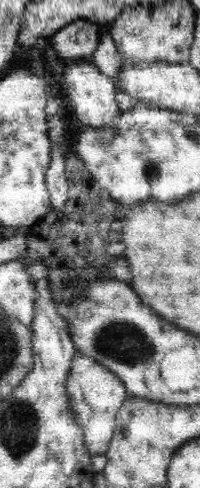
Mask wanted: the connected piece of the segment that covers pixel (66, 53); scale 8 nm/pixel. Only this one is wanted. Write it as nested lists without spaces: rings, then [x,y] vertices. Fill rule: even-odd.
[[[77,19],[63,28],[60,28],[51,36],[53,48],[56,50],[55,54],[59,54],[59,58],[64,61],[86,60],[90,59],[97,44],[99,44],[99,30],[98,24],[88,21],[87,19]],[[81,28],[88,30],[88,39],[85,42],[79,43],[77,41],[77,32]]]

